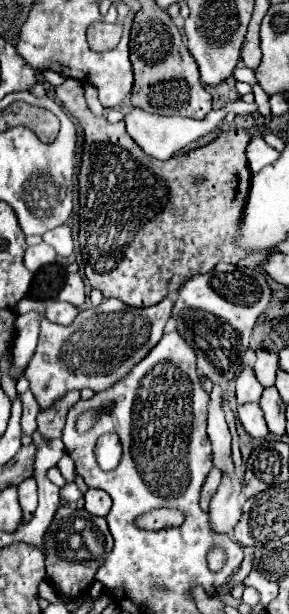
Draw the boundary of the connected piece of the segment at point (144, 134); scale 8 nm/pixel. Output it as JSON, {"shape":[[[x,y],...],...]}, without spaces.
{"shape":[[[239,100],[233,103],[229,103],[226,107],[219,110],[212,110],[208,113],[206,119],[188,119],[188,117],[166,117],[166,115],[156,115],[156,113],[148,113],[140,107],[134,107],[124,123],[126,123],[126,131],[128,135],[142,147],[142,151],[154,159],[160,159],[160,161],[166,161],[170,159],[172,155],[176,155],[180,149],[188,147],[194,139],[198,139],[200,135],[206,135],[210,131],[215,130],[220,126],[222,119],[226,117],[229,112],[234,112],[235,114],[247,113],[249,109],[249,104],[243,100]]]}

